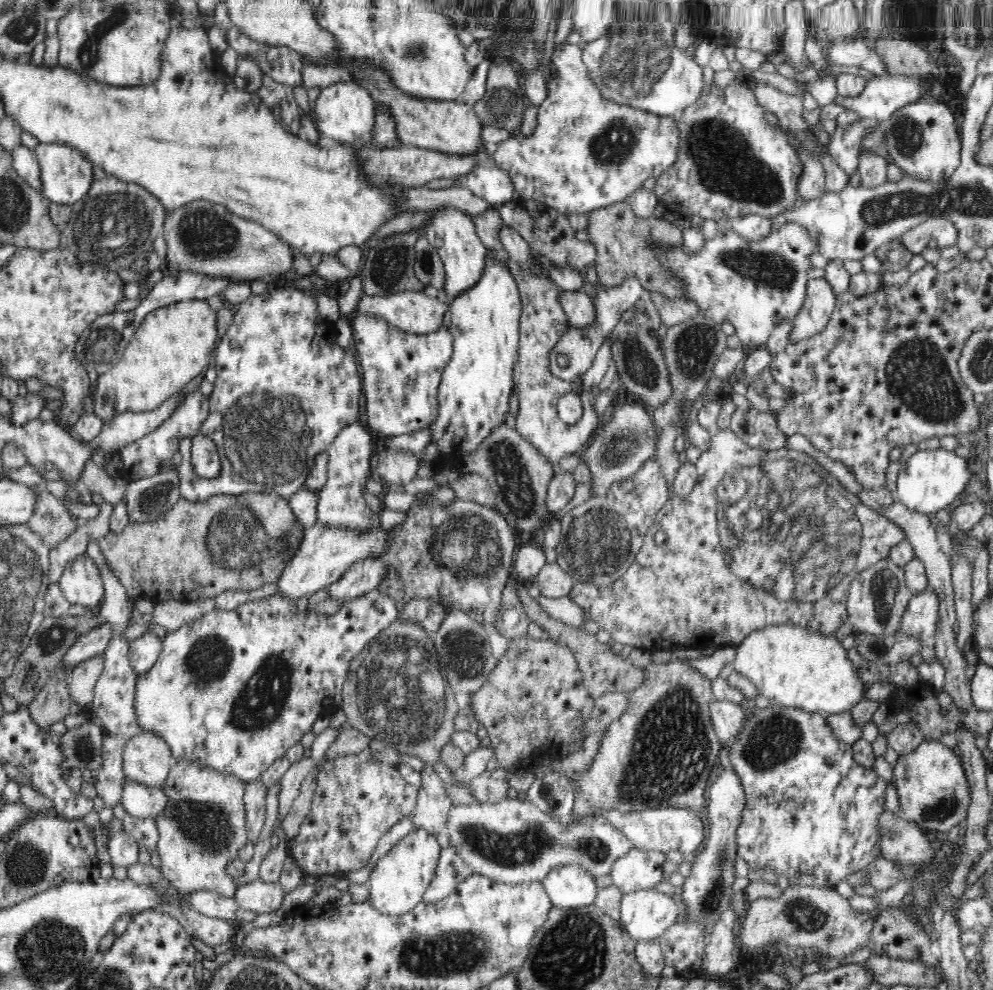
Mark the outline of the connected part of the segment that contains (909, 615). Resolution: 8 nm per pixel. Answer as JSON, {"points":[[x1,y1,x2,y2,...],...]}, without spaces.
{"points":[[929,587,914,593,902,616,900,631,920,640,934,637,938,624,938,595]]}

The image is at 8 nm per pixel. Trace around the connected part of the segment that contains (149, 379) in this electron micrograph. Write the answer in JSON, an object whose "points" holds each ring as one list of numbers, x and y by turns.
{"points":[[182,300,149,312,137,326,126,350,122,352,121,362,117,367,110,368,109,372,98,376,94,414,106,422,120,413,142,413,158,409,158,406,169,400,170,396,176,395,190,380,206,372,215,357,216,342,216,311,207,304,207,300]]}

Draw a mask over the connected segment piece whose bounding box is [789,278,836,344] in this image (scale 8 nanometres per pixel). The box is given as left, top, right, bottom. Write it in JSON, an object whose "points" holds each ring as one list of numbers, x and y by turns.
{"points":[[809,278,806,284,806,298,800,314,793,320,789,342,806,340,822,332,836,306,836,294,830,283,824,279]]}

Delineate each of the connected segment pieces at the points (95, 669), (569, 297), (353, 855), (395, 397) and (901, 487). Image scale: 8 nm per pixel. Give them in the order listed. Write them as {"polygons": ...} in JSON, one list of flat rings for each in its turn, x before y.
{"polygons":[[[102,654,92,656,74,666,67,678,70,698,80,706,90,706,94,700,95,684,102,674,105,658]],[[561,291,560,304,568,317,569,324,574,328,586,328,594,324,596,313,594,313,594,303,584,291,578,292]],[[370,752,366,756,362,754,348,755,350,760,346,764,336,764,328,760,324,766,326,770,317,772,316,790,312,796,312,806,308,816,304,818,298,835,289,840,289,852,295,864,302,869,305,875,317,876,336,875,338,873,350,873,365,868,370,862,371,856,375,851,378,841,403,818,411,817,415,812,417,803,418,787,408,784,395,765,379,761,376,757,372,759]],[[355,310,349,320,354,335,354,352,360,358,362,391,366,398,366,424,373,435,396,437,427,429,438,420,438,388,442,372,453,356,453,336,442,326,425,335,404,332,378,315,365,315]],[[920,449,897,466,896,500,916,513,937,513,950,506,968,486,970,470,966,460,954,451]]]}

